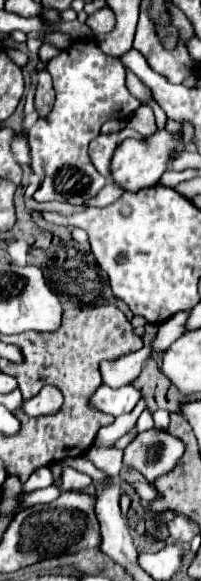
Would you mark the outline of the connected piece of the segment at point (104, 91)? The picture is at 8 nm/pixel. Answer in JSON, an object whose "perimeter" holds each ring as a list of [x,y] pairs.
{"perimeter":[[[72,41],[68,49],[64,49],[52,61],[48,61],[46,69],[54,79],[56,103],[54,103],[54,109],[46,117],[40,117],[28,129],[28,145],[30,145],[30,159],[32,159],[30,167],[40,177],[40,187],[34,193],[34,199],[36,201],[68,201],[74,205],[82,205],[88,199],[96,197],[98,191],[106,183],[104,177],[96,171],[96,167],[90,161],[90,155],[88,155],[90,141],[101,134],[100,130],[105,121],[126,119],[140,107],[141,103],[126,89],[124,65],[120,57],[102,53],[96,41]]]}

